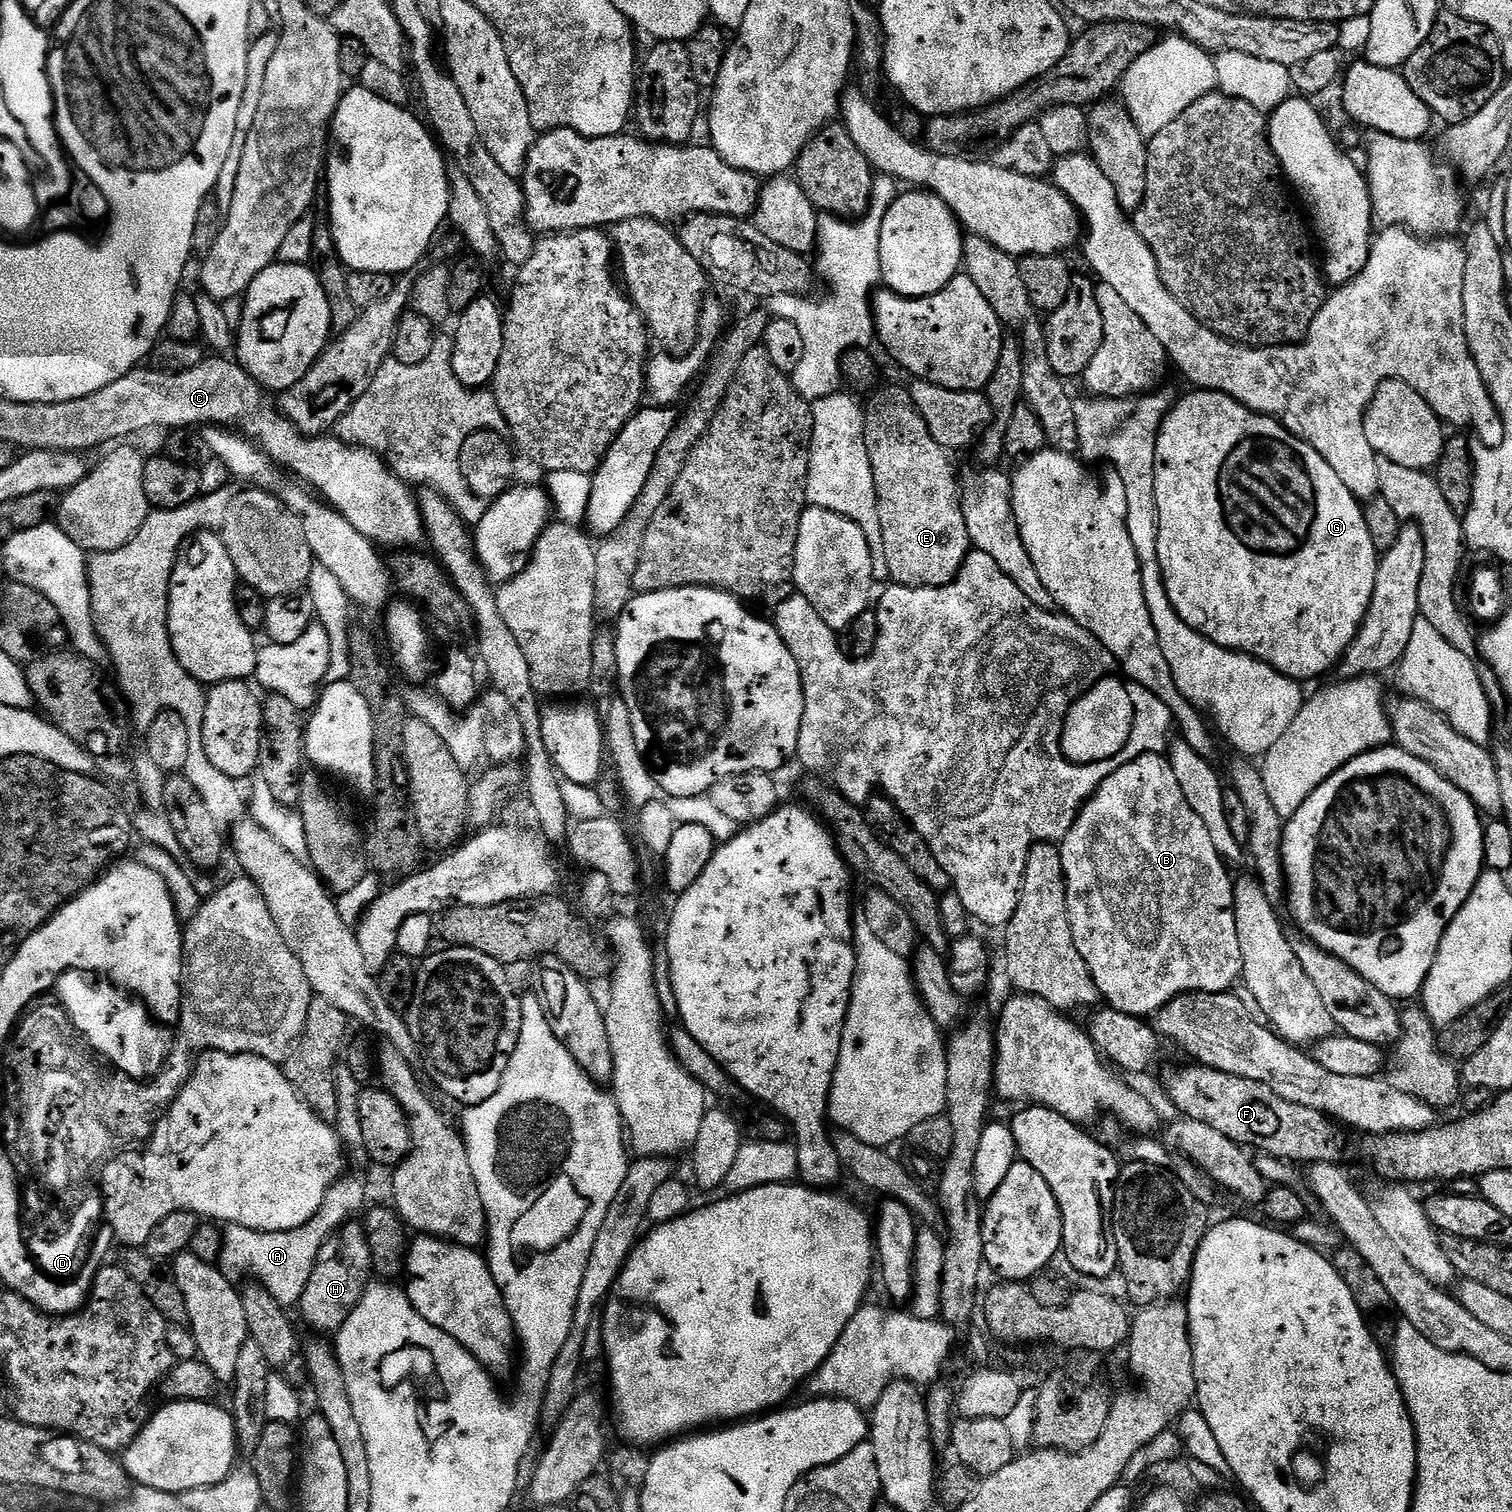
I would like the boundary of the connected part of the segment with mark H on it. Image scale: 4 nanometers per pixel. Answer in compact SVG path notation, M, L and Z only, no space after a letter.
M349 1222L333 1235L318 1254L310 1282L306 1282L306 1290L300 1299L298 1312L304 1315L305 1322L314 1331L335 1334L358 1306L373 1276L368 1234L364 1231L363 1223Z

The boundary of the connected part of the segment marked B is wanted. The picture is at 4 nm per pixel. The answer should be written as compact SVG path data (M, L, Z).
M1151 752L1145 756L1134 758L1123 764L1110 778L1100 783L1100 788L1081 808L1074 826L1066 834L1059 845L1062 854L1062 866L1068 891L1068 921L1070 934L1074 934L1074 946L1078 946L1078 954L1082 954L1082 962L1090 970L1094 982L1098 986L1103 1003L1107 1007L1118 1010L1122 1014L1130 1014L1141 1018L1151 1017L1164 1008L1174 998L1184 996L1188 992L1227 992L1232 983L1241 979L1242 946L1238 946L1238 926L1234 914L1234 876L1231 876L1229 865L1214 850L1214 841L1210 838L1202 818L1194 814L1194 806L1186 802L1186 794L1182 794L1182 786L1178 786L1178 778L1174 774L1174 766L1167 755Z

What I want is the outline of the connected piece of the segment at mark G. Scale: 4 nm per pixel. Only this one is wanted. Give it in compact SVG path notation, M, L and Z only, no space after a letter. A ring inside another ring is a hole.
M1192 390L1189 396L1169 407L1154 450L1154 498L1158 506L1158 562L1166 586L1166 594L1178 610L1178 618L1186 622L1195 632L1202 633L1207 640L1230 652L1243 652L1253 656L1263 664L1271 666L1275 672L1289 676L1291 680L1305 682L1316 680L1323 672L1337 667L1344 659L1344 653L1360 632L1362 622L1370 610L1374 598L1374 578L1380 565L1374 541L1370 539L1370 530L1366 530L1366 518L1361 501L1350 490L1346 490L1342 478L1334 474L1334 466L1318 454L1304 440L1299 440L1293 432L1284 429L1284 425L1273 416L1264 416L1239 404L1221 392Z

